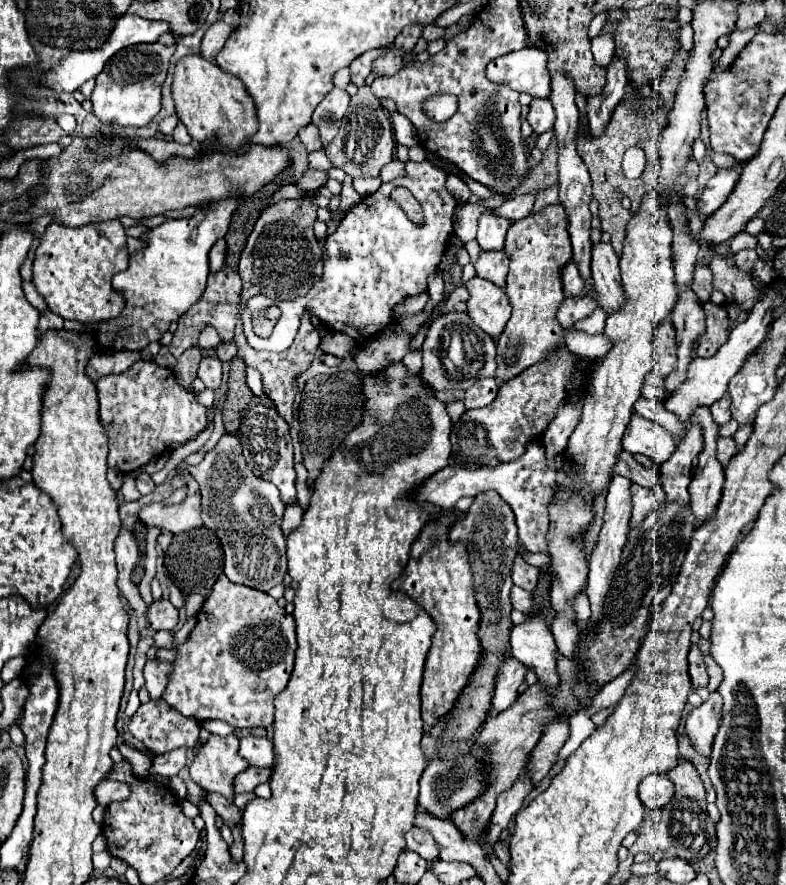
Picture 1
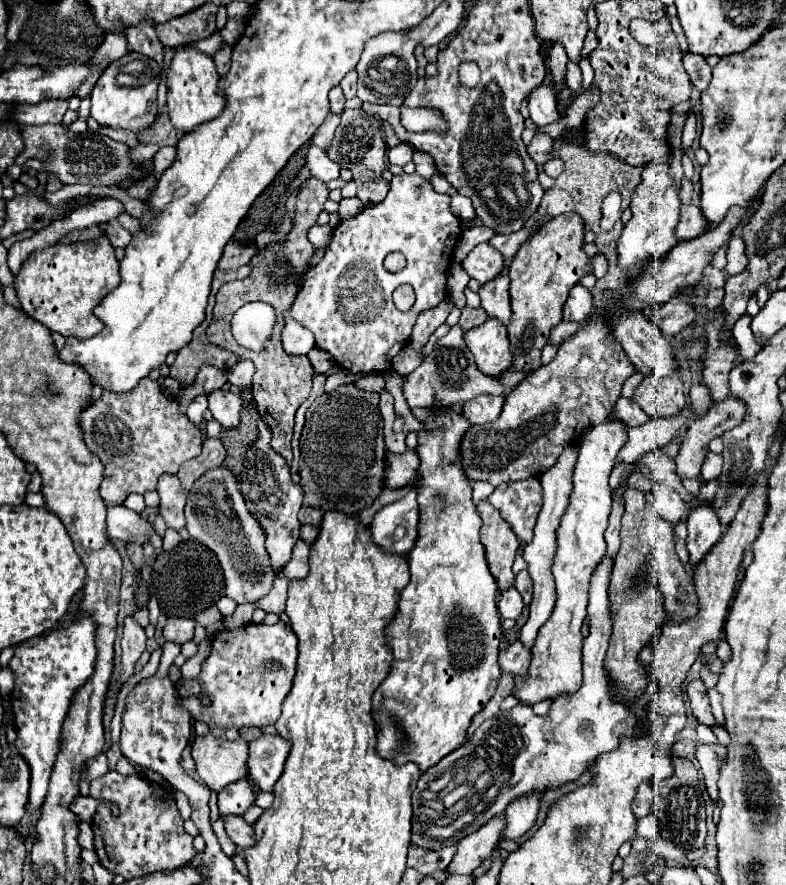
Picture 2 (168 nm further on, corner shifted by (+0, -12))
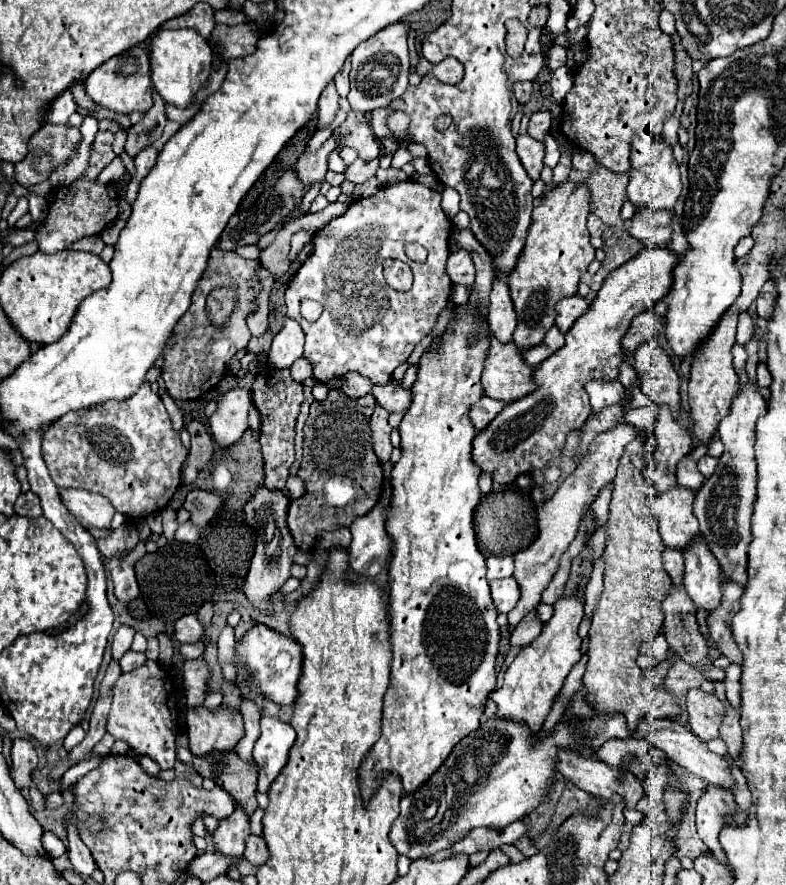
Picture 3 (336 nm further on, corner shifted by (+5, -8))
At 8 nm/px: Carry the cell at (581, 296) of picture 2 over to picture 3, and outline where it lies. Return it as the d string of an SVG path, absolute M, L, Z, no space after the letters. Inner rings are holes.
M569 296L565 298L563 302L559 302L559 306L555 308L557 310L557 328L567 334L571 330L571 326L575 324L575 320L579 316L583 316L587 310L589 310L589 304L585 302L585 298L579 298L579 296Z

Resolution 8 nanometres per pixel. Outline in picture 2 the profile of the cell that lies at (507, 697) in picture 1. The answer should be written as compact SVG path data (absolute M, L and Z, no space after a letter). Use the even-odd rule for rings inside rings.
M514 642L500 652L498 664L502 672L512 674L514 678L526 678L530 666L530 650L524 648L520 642Z

